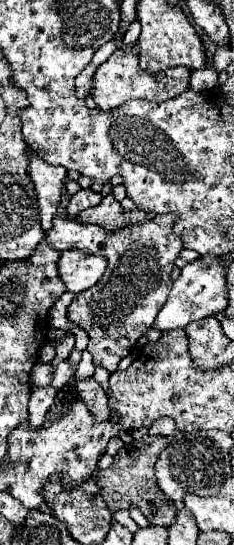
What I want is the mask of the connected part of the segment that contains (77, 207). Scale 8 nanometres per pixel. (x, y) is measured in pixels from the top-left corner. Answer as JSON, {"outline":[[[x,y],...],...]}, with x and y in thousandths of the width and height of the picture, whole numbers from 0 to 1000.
{"outline":[[[346,347],[346,350],[329,350],[321,358],[303,358],[295,380],[286,380],[295,398],[321,402],[338,387],[355,387],[355,383],[372,383],[372,380],[406,380],[406,376],[423,376],[432,365],[440,365],[440,358],[389,350],[389,347]]]}

